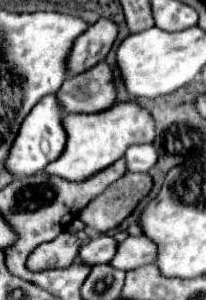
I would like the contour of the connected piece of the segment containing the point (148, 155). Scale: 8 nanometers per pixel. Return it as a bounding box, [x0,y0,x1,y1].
[125,143,159,171]

